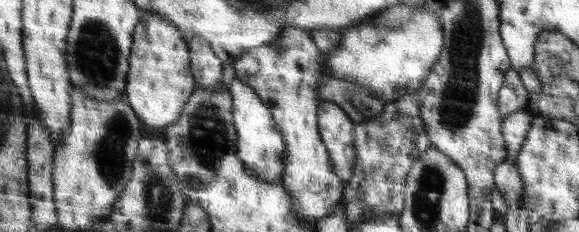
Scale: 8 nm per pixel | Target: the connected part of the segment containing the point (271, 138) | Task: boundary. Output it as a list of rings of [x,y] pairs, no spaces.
[[[236,78],[228,88],[233,97],[233,124],[238,131],[237,156],[259,179],[273,183],[280,181],[285,158],[287,158],[285,153],[287,148],[285,148],[285,138],[281,135],[279,125],[273,120],[272,109],[265,104],[251,85],[242,80]]]

